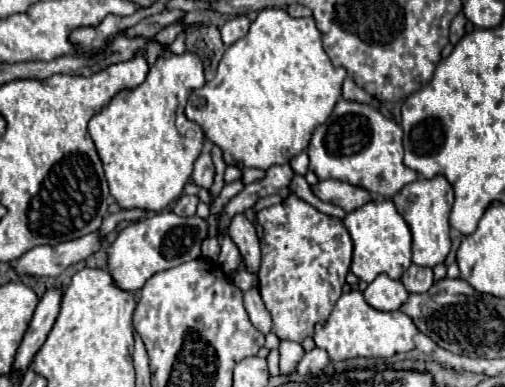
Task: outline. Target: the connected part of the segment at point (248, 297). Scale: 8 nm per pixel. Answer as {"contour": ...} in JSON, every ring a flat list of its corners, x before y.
{"contour":[[254,286,254,288,250,288,250,290,244,292,244,306,246,306,248,314,250,314,252,324,254,324,262,334,268,334,270,328,272,328,272,316,270,316,270,312,266,310,266,306,264,306,264,302,262,302,262,298,260,298,258,286]]}

